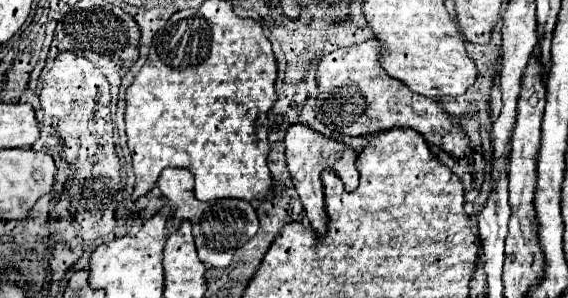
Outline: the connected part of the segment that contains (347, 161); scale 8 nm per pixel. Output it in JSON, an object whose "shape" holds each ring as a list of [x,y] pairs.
{"shape":[[[293,125],[287,129],[285,133],[285,157],[287,157],[287,167],[293,179],[293,185],[301,197],[303,203],[303,211],[315,231],[317,237],[323,237],[327,231],[327,213],[325,213],[325,197],[323,197],[323,183],[321,183],[321,171],[323,169],[333,169],[335,173],[339,173],[339,177],[343,179],[343,185],[347,187],[347,191],[353,191],[359,183],[359,171],[355,167],[355,159],[357,153],[347,147],[345,143],[321,137],[319,133],[311,131],[307,125]]]}

